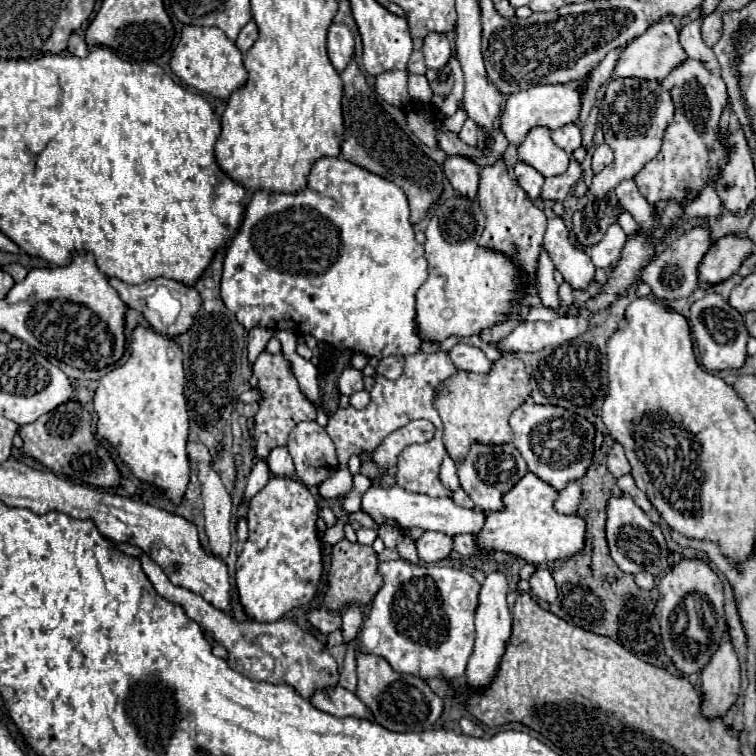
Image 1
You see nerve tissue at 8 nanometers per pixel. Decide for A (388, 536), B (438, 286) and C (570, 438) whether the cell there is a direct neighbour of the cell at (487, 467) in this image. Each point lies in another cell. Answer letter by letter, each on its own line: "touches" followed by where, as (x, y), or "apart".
A: apart
B: apart
C: touches (520, 455)

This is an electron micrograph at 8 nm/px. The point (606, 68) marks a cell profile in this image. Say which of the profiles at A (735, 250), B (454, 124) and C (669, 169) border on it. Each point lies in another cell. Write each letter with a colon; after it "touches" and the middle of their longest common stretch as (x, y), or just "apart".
A: apart
B: apart
C: apart

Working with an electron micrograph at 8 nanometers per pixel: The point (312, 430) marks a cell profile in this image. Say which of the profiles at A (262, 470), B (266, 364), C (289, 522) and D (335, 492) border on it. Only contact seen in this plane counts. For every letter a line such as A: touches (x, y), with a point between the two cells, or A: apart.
A: apart
B: touches (294, 427)
C: touches (303, 483)
D: touches (326, 478)

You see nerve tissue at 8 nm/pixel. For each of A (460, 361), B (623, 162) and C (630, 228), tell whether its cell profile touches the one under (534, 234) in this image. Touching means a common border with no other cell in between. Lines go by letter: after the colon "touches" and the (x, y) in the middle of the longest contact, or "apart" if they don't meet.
A: apart
B: apart
C: apart

